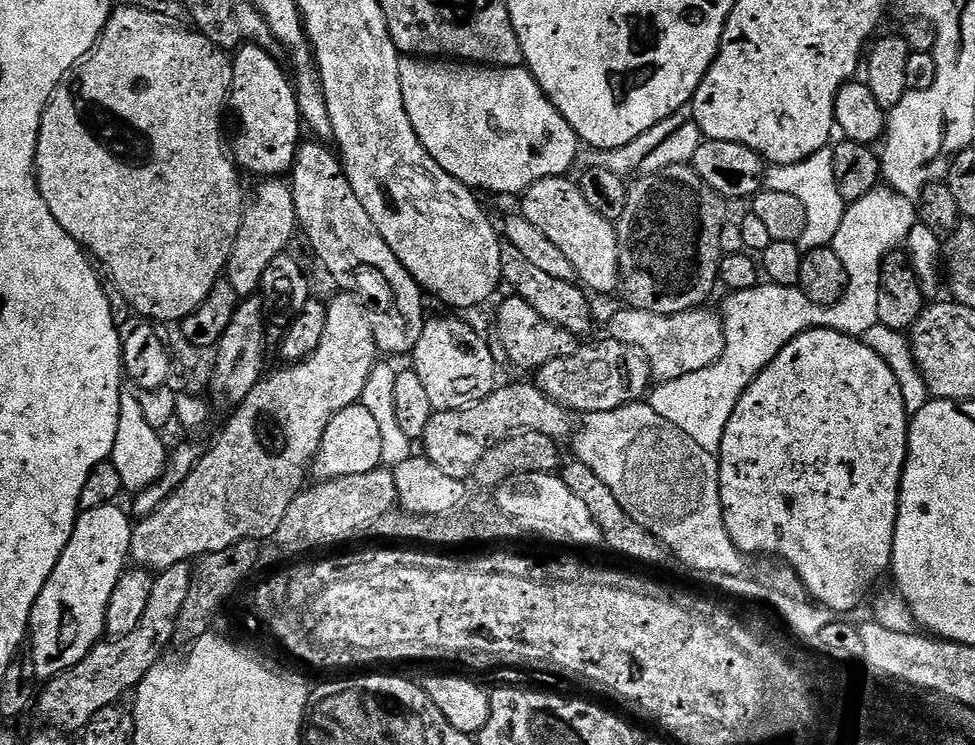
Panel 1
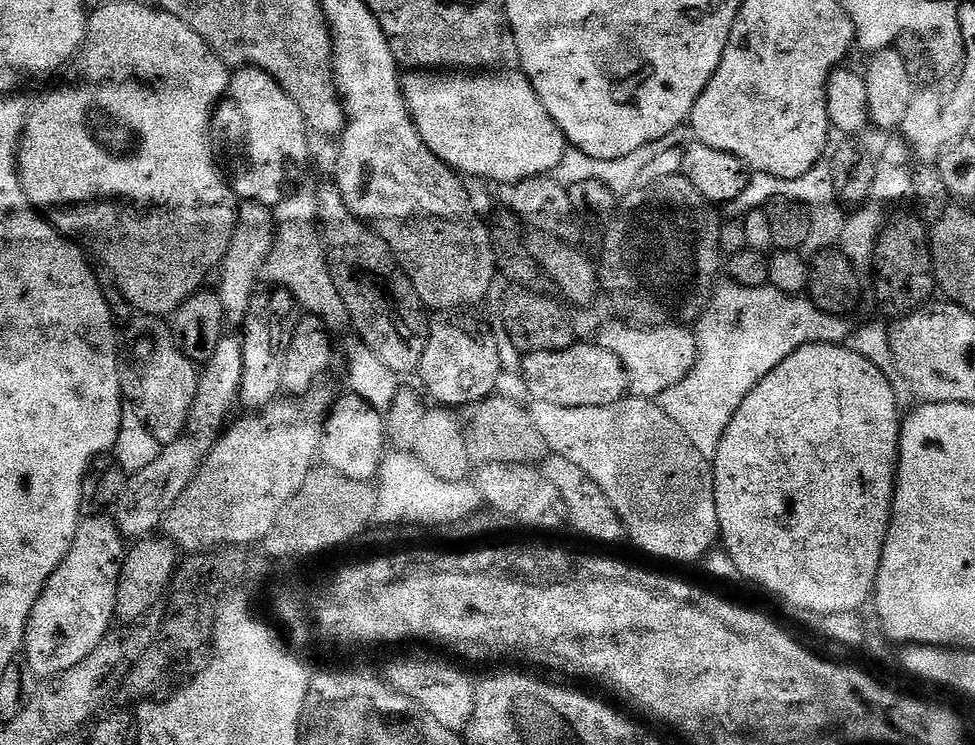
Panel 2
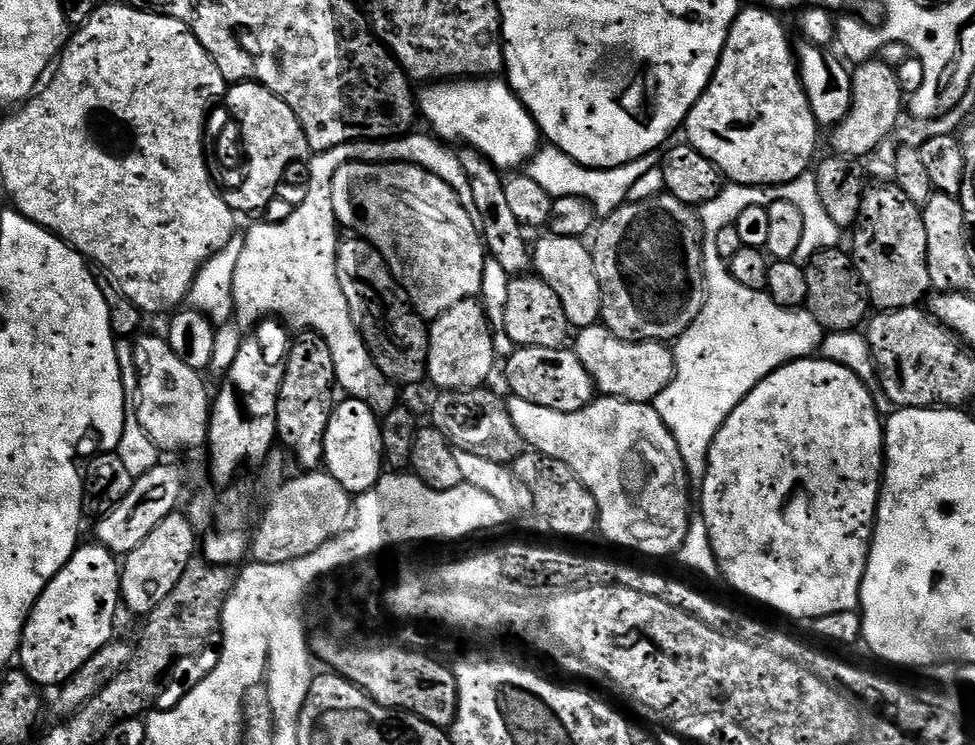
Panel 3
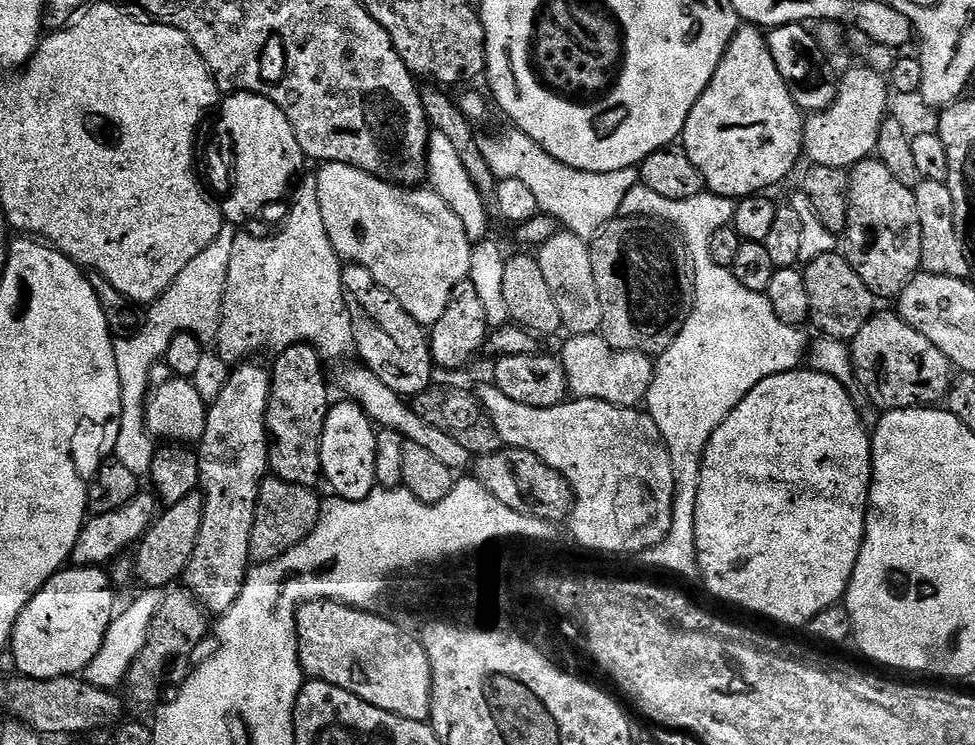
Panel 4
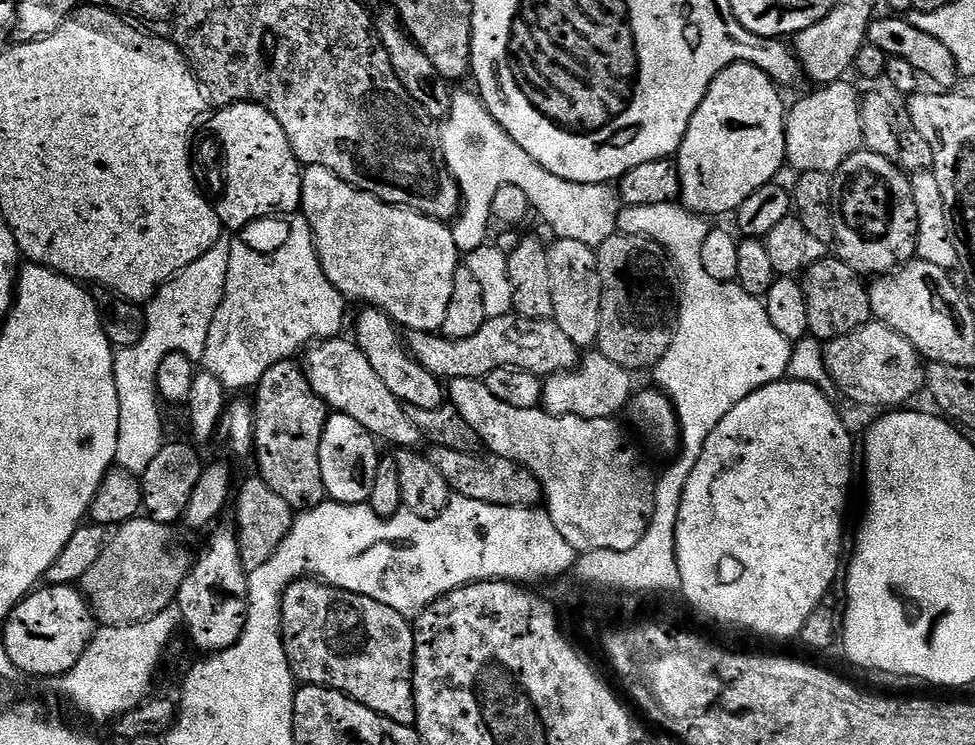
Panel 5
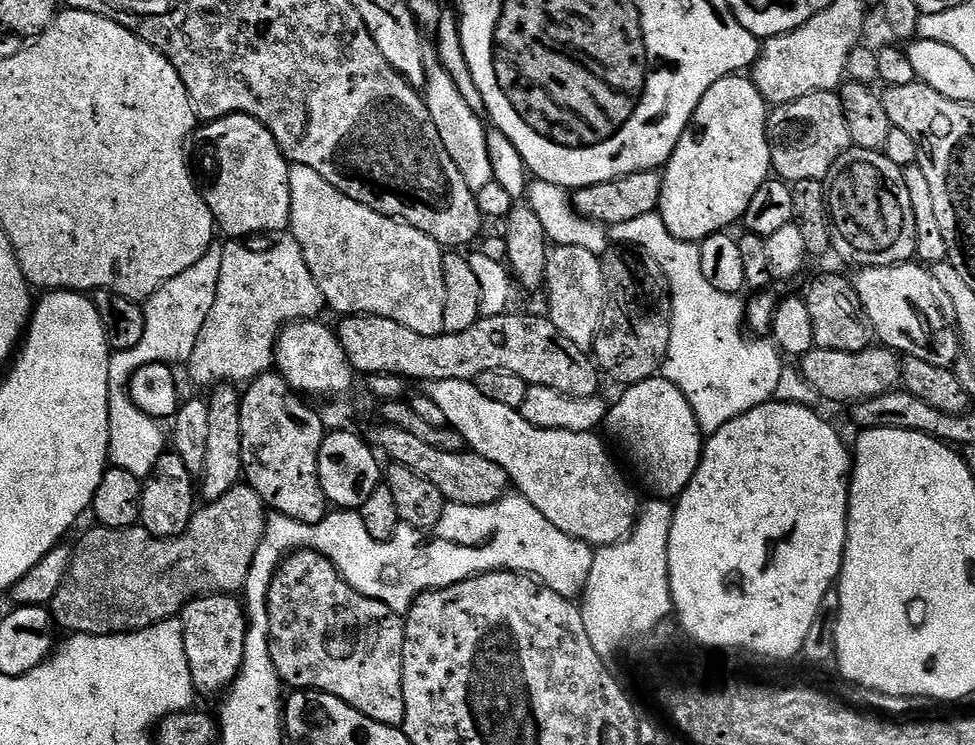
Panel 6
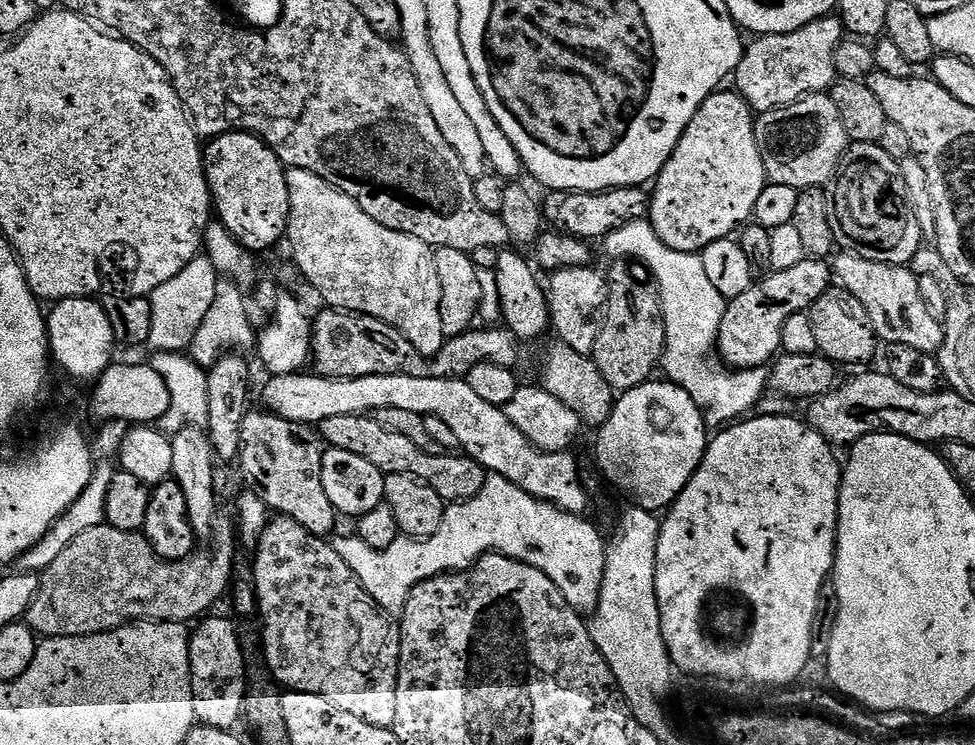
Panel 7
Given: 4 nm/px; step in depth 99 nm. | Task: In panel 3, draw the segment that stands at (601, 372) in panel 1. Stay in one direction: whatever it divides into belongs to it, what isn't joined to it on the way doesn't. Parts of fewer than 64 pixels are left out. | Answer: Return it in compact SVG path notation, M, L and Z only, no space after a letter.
M517 347L515 351L504 364L504 380L511 395L534 402L534 406L546 406L546 410L563 412L577 412L597 399L596 384L571 347Z

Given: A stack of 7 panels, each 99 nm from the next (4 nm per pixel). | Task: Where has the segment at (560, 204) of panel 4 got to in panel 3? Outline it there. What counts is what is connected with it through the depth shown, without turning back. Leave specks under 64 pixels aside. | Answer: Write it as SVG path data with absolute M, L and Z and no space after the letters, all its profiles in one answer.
M544 146L528 161L526 175L534 178L534 182L538 182L538 186L542 186L542 190L546 190L546 194L550 194L554 198L558 196L582 198L586 203L591 204L597 217L603 218L625 204L630 194L630 186L634 186L634 182L638 182L638 178L642 178L642 174L660 168L661 164L661 153L655 151L634 162L626 162L617 168L587 168L574 162L574 158L570 158L562 150Z

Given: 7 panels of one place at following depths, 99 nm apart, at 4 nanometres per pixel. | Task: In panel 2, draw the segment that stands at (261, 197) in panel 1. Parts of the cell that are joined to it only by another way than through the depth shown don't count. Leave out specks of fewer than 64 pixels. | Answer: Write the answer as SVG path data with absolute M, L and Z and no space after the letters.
M243 201L239 205L234 234L231 236L230 246L227 247L227 252L218 269L220 284L216 286L219 300L222 302L225 325L229 329L236 330L244 325L258 288L256 285L258 278L265 271L269 255L273 250L276 230L275 215L264 204Z

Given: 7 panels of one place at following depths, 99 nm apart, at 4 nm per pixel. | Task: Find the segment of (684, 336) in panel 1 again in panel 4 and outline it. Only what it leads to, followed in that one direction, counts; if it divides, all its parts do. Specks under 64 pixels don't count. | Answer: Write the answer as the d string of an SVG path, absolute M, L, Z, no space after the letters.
M572 336L558 352L558 358L564 364L564 379L568 381L568 391L577 400L601 400L614 406L634 408L645 403L654 371L653 357L641 352L620 352L610 346L603 336Z

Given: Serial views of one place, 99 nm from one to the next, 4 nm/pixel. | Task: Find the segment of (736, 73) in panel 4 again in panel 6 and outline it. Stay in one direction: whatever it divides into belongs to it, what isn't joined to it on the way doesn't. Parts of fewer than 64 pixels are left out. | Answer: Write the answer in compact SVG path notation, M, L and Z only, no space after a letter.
M733 74L714 82L698 102L687 130L662 175L662 198L658 209L666 228L679 240L703 242L708 236L723 233L732 223L743 221L750 198L758 194L758 186L769 179L773 171L772 155L768 145L768 113L770 105L758 86L744 74Z

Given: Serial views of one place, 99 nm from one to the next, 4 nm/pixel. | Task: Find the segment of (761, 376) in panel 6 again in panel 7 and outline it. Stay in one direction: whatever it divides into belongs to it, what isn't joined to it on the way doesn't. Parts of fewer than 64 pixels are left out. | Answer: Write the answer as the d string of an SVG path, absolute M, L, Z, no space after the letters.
M647 219L630 222L630 226L622 226L622 230L614 230L604 237L602 247L612 258L631 258L648 267L651 279L660 288L664 311L666 342L663 375L692 396L704 414L707 427L716 430L747 417L760 397L765 395L770 376L764 368L733 370L720 362L708 364L708 355L711 352L713 355L720 339L720 328L724 325L726 301L718 290L714 290L706 274L703 255L670 250L666 242L658 238Z

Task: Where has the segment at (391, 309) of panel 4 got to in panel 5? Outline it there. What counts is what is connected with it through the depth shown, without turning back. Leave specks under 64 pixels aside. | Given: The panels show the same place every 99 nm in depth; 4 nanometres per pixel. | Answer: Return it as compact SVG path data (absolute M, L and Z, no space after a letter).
M364 306L356 316L356 333L354 339L357 346L366 354L370 366L374 366L374 374L382 378L383 384L390 389L390 394L404 406L418 406L418 410L436 410L445 407L446 388L430 370L423 368L408 351L402 332L381 308Z

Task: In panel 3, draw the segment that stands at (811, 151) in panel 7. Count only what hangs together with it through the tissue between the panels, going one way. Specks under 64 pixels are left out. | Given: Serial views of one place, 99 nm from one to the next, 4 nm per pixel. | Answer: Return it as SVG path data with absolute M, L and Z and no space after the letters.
M879 58L865 60L859 65L860 69L852 72L852 105L842 118L842 122L831 129L832 144L837 153L841 156L853 158L865 158L892 131L900 120L900 107L905 107L906 97L900 91L896 70L886 66Z

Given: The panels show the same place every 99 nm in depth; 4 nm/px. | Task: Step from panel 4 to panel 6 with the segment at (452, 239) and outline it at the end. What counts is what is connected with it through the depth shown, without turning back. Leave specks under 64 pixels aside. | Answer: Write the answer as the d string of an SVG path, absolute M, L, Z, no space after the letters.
M292 164L288 173L292 207L290 234L298 246L302 246L306 266L310 266L314 282L318 282L318 290L322 290L325 305L344 316L381 316L406 326L406 330L414 330L414 334L441 335L446 310L446 252L440 243L403 220L383 216L362 206L362 202L354 202L354 198L330 186L330 182L326 182L322 174L310 170L310 166Z

